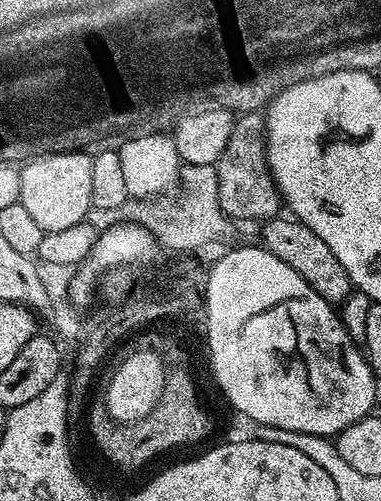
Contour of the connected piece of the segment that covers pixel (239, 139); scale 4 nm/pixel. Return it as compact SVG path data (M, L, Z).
M240 113L234 119L229 144L225 144L225 152L221 152L221 156L215 161L215 168L219 208L229 219L266 220L280 213L279 189L275 187L275 178L267 167L265 118L262 113Z

